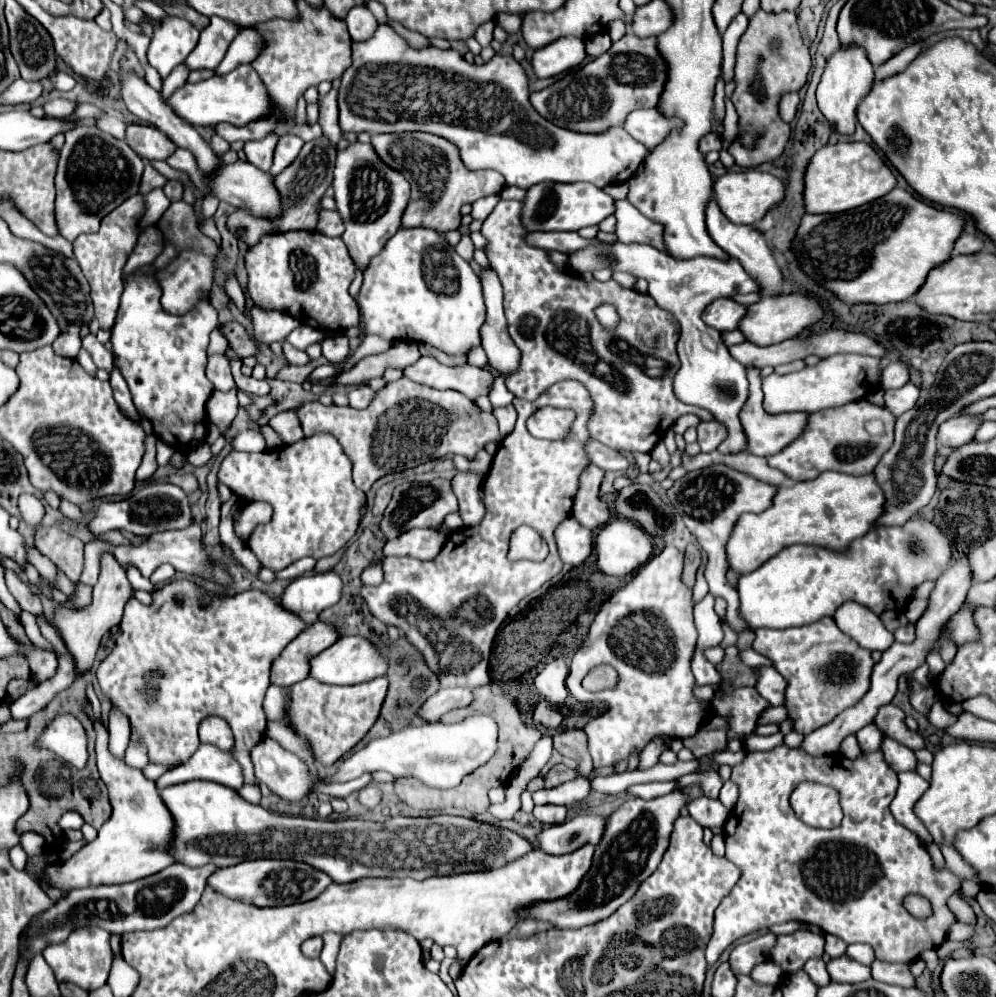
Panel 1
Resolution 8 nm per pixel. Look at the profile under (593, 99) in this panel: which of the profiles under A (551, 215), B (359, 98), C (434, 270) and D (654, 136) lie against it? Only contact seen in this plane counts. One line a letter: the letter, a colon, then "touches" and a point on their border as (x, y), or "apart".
A: apart
B: touches (565, 126)
C: apart
D: touches (638, 109)

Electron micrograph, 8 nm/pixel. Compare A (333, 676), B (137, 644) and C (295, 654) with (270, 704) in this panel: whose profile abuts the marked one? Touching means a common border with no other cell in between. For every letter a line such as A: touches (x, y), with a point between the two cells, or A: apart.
A: apart
B: touches (262, 703)
C: touches (277, 685)

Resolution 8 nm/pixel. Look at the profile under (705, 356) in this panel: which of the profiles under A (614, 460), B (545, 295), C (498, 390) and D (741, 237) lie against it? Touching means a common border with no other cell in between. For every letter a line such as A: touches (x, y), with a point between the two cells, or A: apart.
A: apart
B: touches (678, 358)
C: apart
D: touches (748, 272)

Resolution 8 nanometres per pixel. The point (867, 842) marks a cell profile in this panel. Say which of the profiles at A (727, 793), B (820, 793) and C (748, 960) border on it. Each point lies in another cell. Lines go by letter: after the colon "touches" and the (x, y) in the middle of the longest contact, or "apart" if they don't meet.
A: touches (738, 793)
B: touches (808, 823)
C: touches (748, 936)

